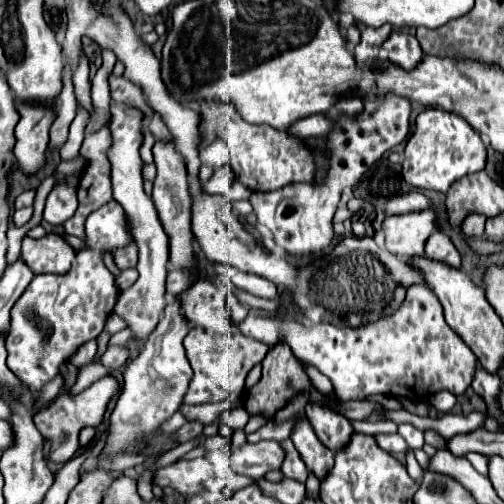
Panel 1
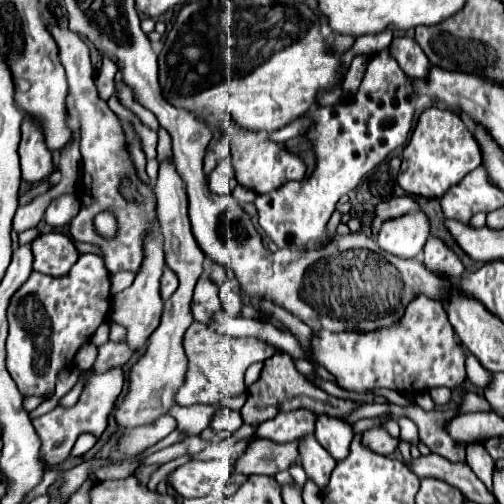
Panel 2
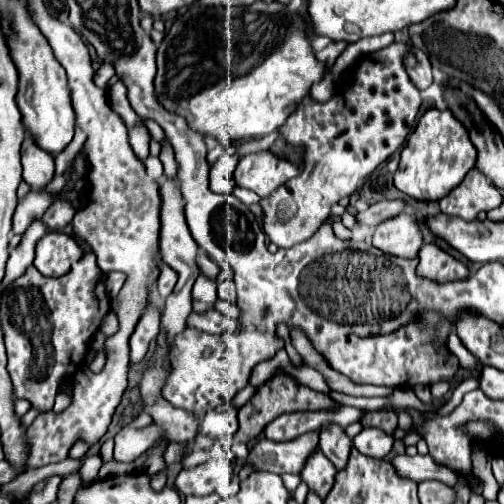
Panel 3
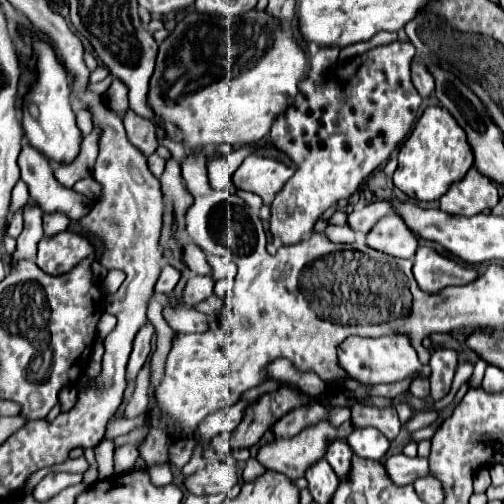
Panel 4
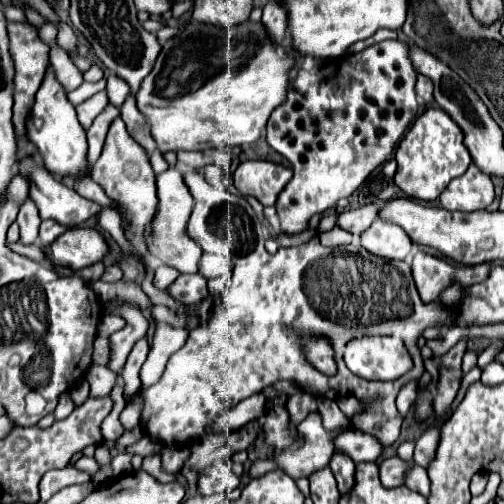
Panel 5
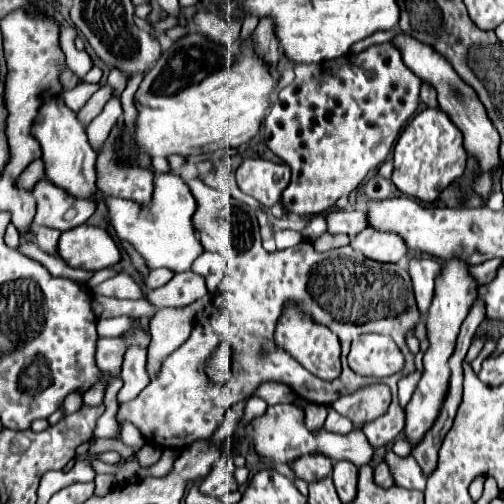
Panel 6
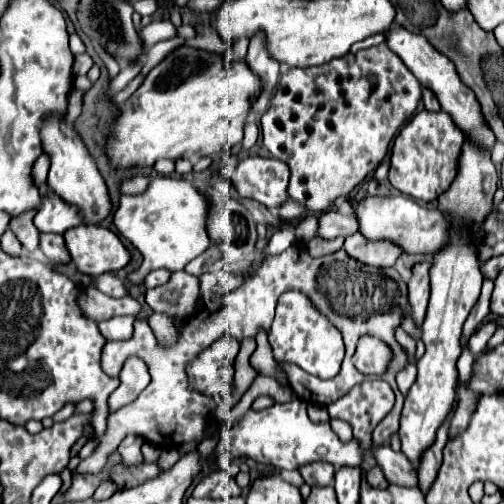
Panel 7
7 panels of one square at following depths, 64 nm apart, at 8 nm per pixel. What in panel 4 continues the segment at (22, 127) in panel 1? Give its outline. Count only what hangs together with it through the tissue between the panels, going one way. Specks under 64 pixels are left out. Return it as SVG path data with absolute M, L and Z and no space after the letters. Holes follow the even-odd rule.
M24 146L18 158L20 178L30 188L30 200L34 200L44 214L60 212L70 218L70 222L78 222L92 208L92 200L74 192L72 188L64 188L52 174L52 164L44 160L44 156L32 148Z

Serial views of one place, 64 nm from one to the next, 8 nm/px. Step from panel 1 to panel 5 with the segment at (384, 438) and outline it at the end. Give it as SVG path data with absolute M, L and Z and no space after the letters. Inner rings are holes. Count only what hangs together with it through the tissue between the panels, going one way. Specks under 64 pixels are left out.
M350 428L346 432L340 432L334 438L334 452L342 452L346 456L350 456L356 464L360 462L374 462L380 452L382 452L382 444L378 444L378 440L362 430Z

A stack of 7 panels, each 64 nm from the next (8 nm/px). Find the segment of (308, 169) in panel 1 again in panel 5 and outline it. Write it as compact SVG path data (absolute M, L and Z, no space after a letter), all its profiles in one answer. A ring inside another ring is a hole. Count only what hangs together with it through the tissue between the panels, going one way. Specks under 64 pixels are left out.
M246 160L234 172L234 184L242 194L254 196L264 206L274 206L278 194L292 178L292 170L268 160Z

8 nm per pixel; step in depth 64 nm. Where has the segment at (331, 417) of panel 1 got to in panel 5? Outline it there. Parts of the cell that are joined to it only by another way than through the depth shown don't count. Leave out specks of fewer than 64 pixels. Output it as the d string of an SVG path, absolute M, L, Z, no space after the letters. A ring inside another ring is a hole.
M334 454L330 460L330 470L338 482L338 490L340 494L348 494L350 488L354 486L354 472L356 472L356 464L342 454Z

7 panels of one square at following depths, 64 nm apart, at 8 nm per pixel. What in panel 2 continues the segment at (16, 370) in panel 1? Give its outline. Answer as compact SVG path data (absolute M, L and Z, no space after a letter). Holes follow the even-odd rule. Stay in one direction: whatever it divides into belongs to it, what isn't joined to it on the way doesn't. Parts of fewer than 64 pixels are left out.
M102 212L94 218L94 226L98 230L98 234L102 236L112 236L112 232L116 232L116 220L110 212ZM80 254L66 276L52 278L30 274L8 304L10 376L22 396L52 398L56 376L62 368L74 366L78 348L90 340L96 328L110 316L110 280L98 254Z

